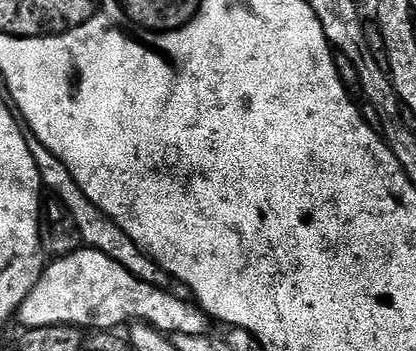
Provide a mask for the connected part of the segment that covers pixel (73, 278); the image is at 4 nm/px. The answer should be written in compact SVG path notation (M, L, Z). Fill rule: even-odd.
M79 247L67 257L51 260L22 301L16 321L26 329L77 325L83 331L110 331L122 327L118 325L134 322L151 325L167 335L204 335L211 332L211 318L193 300L177 297L166 289L157 289L141 281L122 264L119 258L109 257L102 250L89 247Z

